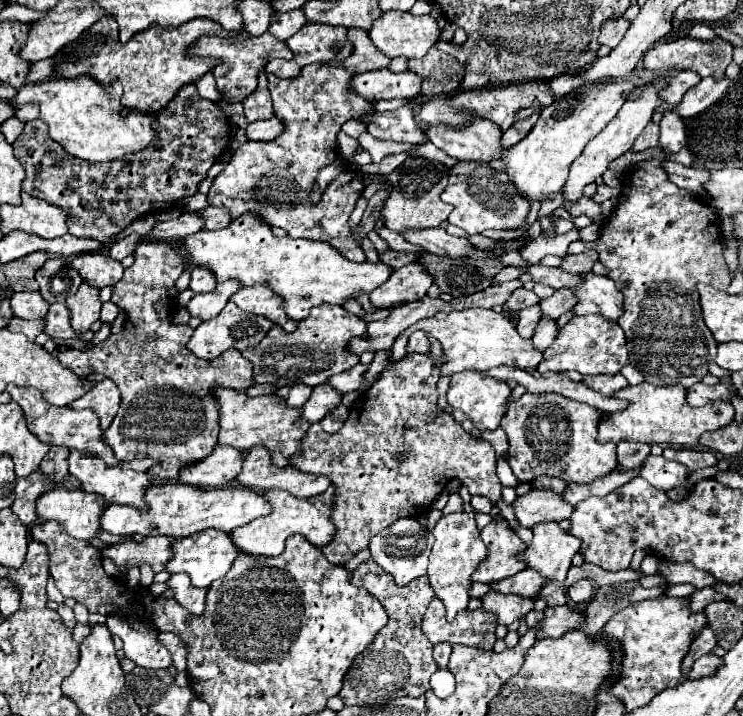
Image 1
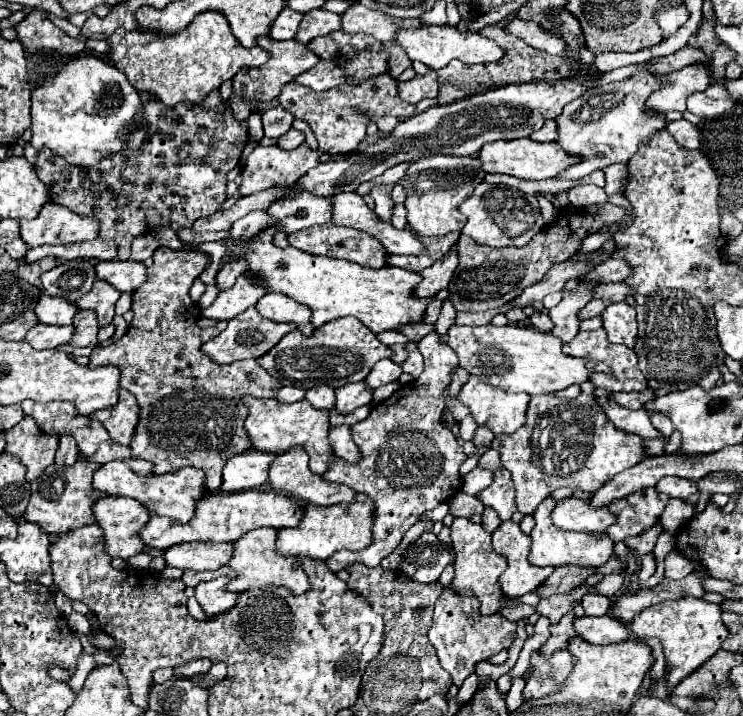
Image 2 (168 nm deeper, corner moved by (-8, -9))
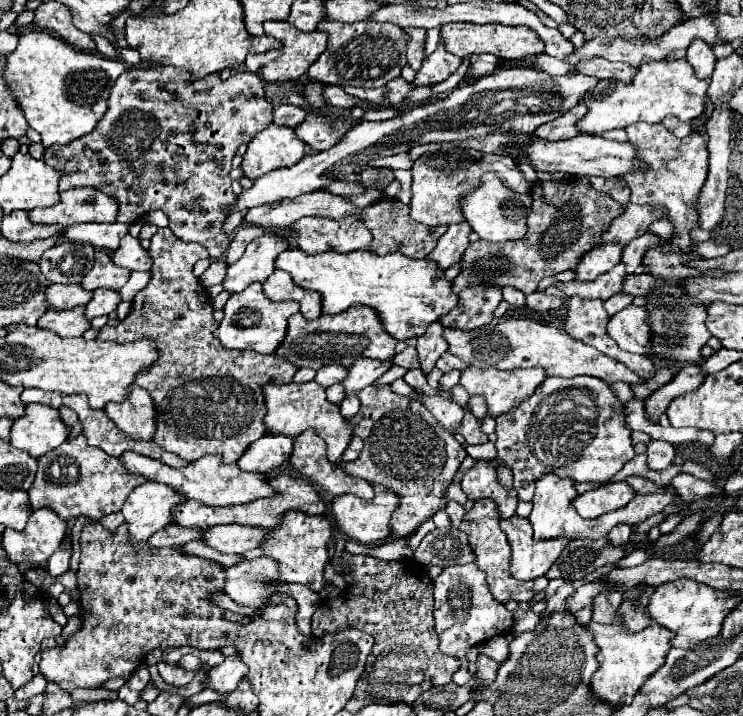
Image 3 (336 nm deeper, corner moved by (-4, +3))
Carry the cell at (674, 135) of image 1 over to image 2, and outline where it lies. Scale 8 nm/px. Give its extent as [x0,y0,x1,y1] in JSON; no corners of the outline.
[667,120,699,150]

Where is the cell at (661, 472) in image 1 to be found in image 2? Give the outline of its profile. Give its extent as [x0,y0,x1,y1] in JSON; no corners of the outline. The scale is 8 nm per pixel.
[657,476,697,500]

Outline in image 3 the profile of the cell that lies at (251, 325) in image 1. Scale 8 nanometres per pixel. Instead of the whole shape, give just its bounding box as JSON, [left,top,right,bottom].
[215,284,299,354]

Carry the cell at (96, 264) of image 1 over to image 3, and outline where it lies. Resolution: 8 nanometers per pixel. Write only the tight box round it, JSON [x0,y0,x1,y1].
[111,234,151,270]

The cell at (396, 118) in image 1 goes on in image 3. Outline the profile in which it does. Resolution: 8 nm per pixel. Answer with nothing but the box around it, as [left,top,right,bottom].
[323,86,367,110]

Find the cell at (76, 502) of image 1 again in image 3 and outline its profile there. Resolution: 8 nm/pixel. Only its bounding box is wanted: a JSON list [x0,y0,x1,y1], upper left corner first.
[123,482,183,542]

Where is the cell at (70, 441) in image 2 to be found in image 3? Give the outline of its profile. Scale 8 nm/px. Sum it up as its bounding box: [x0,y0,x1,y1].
[59,408,81,440]

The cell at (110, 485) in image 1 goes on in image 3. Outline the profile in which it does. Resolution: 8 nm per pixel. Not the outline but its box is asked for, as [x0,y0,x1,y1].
[121,452,273,506]

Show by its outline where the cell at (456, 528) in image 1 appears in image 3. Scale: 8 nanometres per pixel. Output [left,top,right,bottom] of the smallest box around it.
[459,500,533,604]

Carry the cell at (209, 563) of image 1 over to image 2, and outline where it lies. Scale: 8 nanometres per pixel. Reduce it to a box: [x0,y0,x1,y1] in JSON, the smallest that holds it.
[229,528,309,596]

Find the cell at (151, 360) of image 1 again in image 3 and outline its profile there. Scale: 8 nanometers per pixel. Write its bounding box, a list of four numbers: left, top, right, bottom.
[97,228,297,464]

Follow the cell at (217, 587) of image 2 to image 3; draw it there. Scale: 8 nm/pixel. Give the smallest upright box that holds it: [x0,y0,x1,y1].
[225,558,277,608]

